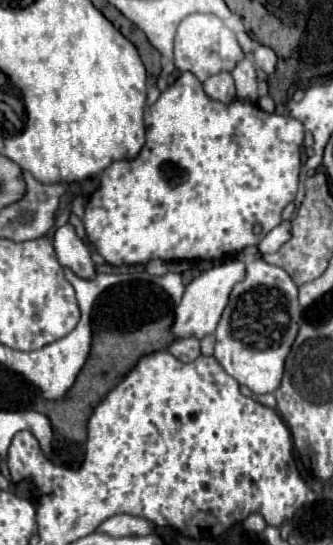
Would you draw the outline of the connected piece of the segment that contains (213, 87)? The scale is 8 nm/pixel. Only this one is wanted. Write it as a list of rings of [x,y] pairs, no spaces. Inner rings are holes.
[[[216,73],[216,77],[208,77],[208,81],[204,81],[204,91],[214,101],[220,101],[220,103],[234,101],[236,87],[232,81],[232,73]]]

